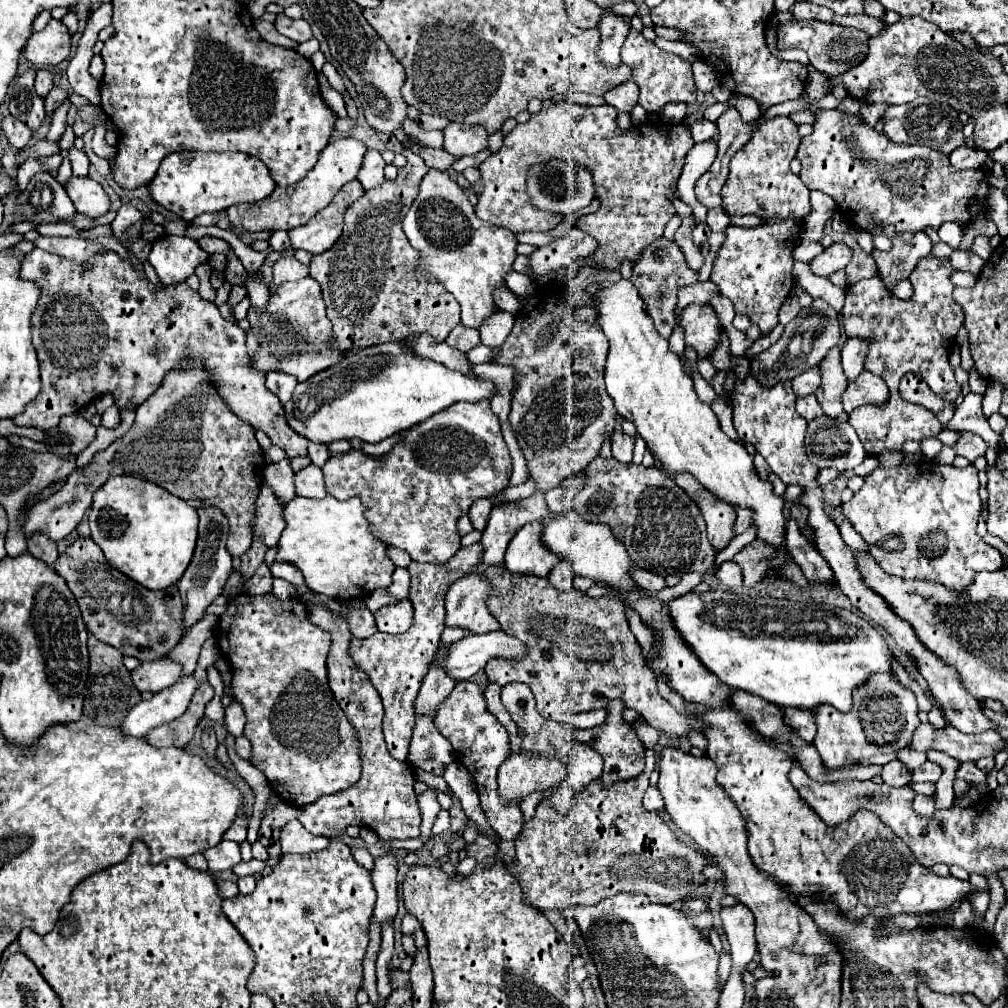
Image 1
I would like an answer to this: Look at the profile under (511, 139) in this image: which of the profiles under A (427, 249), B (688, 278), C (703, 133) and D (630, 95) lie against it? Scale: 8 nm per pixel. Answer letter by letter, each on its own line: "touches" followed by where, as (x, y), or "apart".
A: touches (492, 223)
B: touches (645, 247)
C: touches (691, 134)
D: touches (611, 106)

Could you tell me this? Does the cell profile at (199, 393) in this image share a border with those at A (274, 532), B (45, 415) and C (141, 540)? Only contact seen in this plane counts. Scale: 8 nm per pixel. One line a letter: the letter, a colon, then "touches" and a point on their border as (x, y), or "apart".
A: touches (255, 510)
B: touches (223, 399)
C: touches (145, 480)

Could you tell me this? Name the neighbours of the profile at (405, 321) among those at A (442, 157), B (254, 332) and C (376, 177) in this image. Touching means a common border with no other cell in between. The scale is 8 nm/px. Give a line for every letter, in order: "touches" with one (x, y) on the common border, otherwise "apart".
A: touches (419, 155)
B: touches (326, 313)
C: touches (376, 187)

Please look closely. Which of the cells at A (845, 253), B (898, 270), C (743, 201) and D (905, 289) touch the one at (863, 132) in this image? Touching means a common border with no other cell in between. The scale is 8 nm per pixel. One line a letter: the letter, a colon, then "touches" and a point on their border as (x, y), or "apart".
A: apart
B: touches (904, 238)
C: touches (804, 182)
D: apart

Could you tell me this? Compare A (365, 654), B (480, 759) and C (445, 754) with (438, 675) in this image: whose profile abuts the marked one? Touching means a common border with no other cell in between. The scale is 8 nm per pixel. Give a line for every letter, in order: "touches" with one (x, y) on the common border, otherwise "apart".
A: touches (424, 676)
B: touches (443, 699)
C: touches (425, 712)

